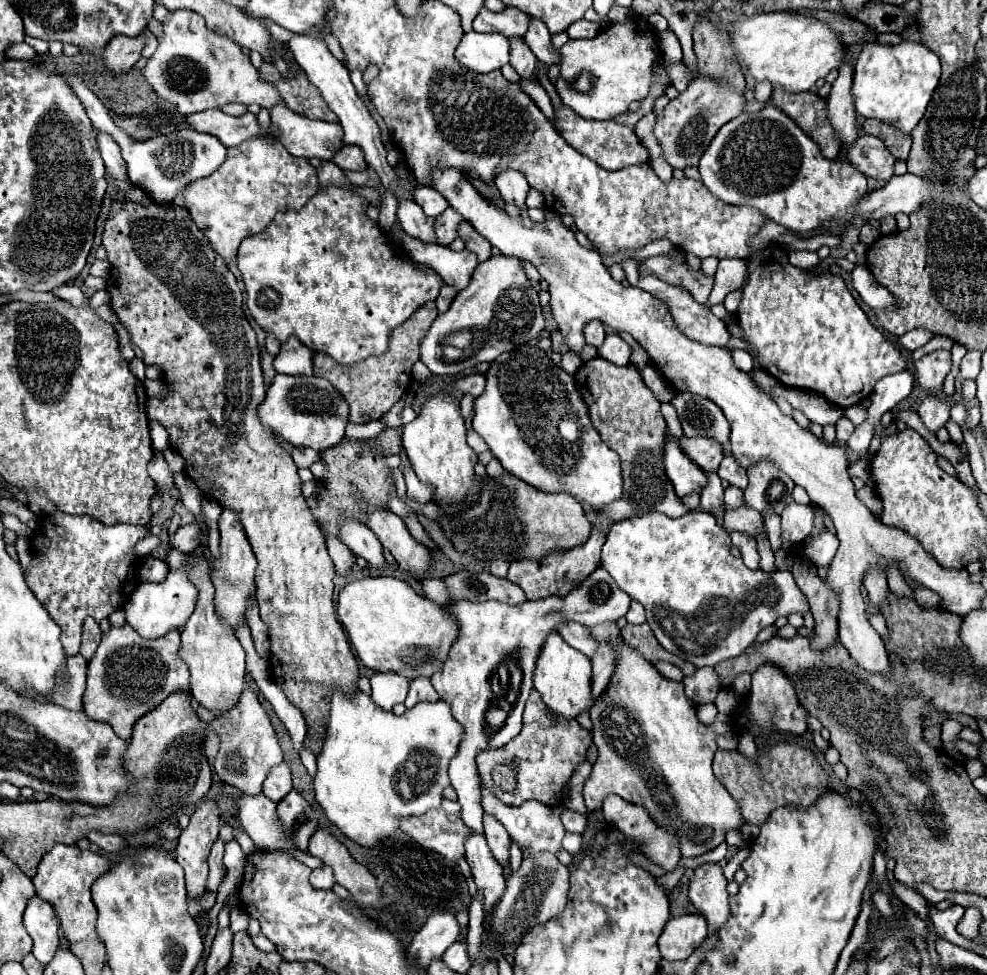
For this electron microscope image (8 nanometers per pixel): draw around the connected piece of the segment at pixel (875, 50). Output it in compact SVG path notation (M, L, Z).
M869 42L857 58L853 74L853 98L857 114L863 118L877 118L899 130L911 132L923 118L927 104L939 84L941 64L939 56L917 42L901 42L885 46Z

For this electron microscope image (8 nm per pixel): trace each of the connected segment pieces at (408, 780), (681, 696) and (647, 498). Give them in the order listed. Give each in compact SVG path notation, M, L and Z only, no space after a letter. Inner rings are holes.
M357 690L355 694L331 692L329 700L329 724L323 750L317 758L315 774L315 798L323 806L325 816L351 840L361 846L373 846L381 838L387 838L397 830L397 818L423 814L429 808L437 808L443 800L443 790L449 782L449 762L457 756L463 738L463 726L453 718L447 702L437 700L433 704L417 704L405 710L403 716L385 712L369 694Z
M603 622L589 630L599 646L609 646L617 654L617 662L609 686L595 700L591 708L591 720L593 720L591 732L599 756L583 788L587 810L589 812L599 810L605 796L617 794L633 804L643 806L659 826L673 830L681 842L681 854L685 858L695 858L717 848L725 840L725 834L729 830L739 830L745 824L737 800L725 790L725 786L713 776L711 770L713 754L717 752L715 736L731 730L729 716L719 714L715 724L711 726L701 724L695 714L695 704L685 696L683 682L675 682L659 674L659 670L649 660L645 660L639 654L639 650L631 648L625 642L615 622Z
M597 356L577 370L575 380L583 400L589 406L589 414L595 430L599 432L603 442L609 444L611 450L619 454L621 470L625 478L623 498L613 502L609 510L593 510L597 518L595 526L601 526L601 532L607 534L609 526L613 522L619 522L621 518L647 514L647 512L661 512L667 514L669 518L679 518L691 512L675 494L673 484L667 480L667 474L663 470L661 446L667 436L667 426L659 412L659 400L643 384L637 368L631 364L619 368Z

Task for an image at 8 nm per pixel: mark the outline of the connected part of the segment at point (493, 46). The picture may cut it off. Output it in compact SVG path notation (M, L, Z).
M469 32L463 36L455 54L461 66L485 74L509 64L509 50L511 50L509 38L503 34Z

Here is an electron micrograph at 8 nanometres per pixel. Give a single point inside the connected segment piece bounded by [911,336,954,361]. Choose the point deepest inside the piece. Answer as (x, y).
(938, 342)

